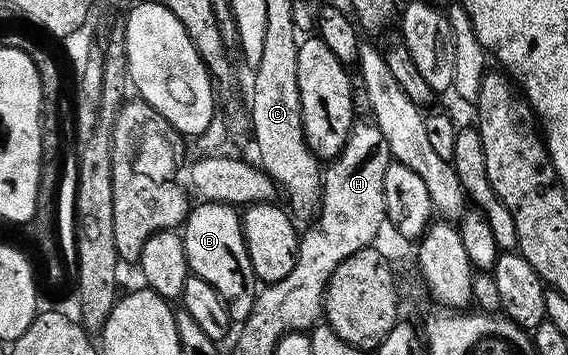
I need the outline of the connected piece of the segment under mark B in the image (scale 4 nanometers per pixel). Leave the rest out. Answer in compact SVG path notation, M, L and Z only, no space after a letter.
M201 202L199 206L197 211L196 208L189 210L182 224L188 270L219 293L227 306L229 320L243 321L252 311L252 300L258 294L258 280L250 265L241 212L226 203Z

